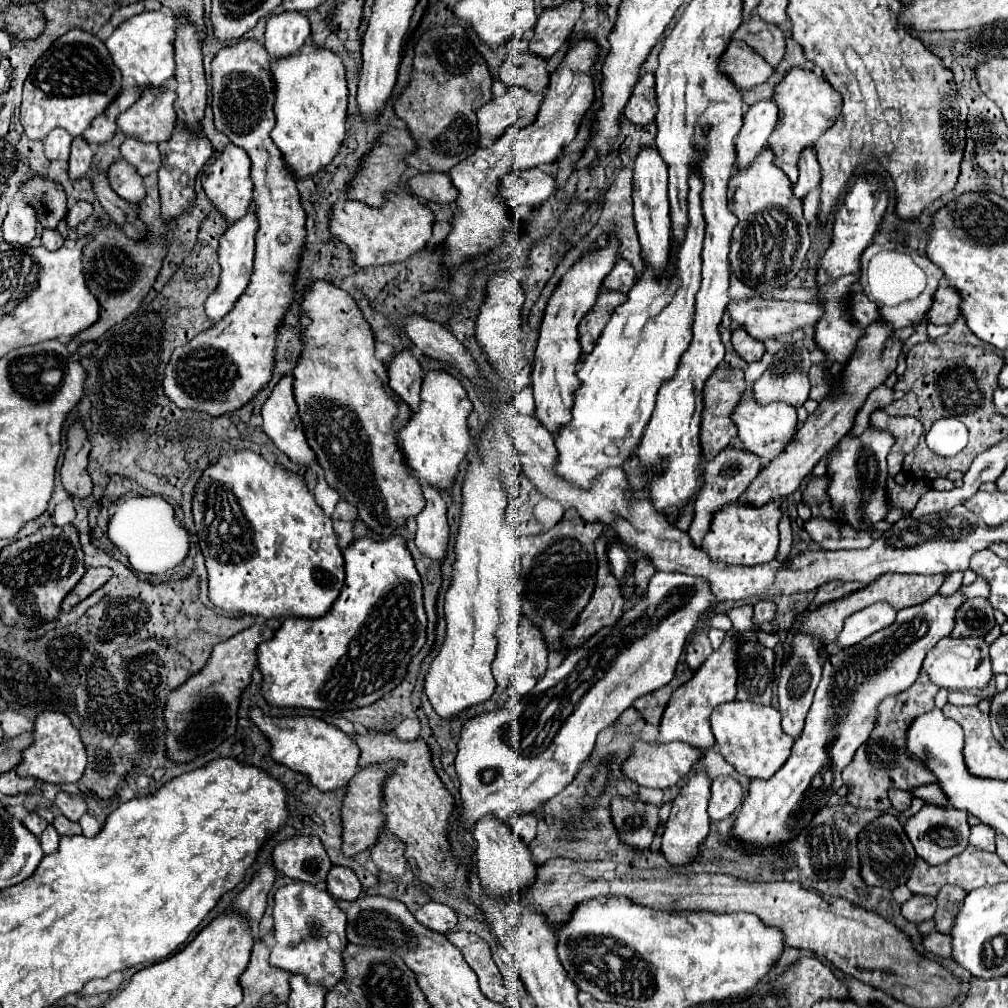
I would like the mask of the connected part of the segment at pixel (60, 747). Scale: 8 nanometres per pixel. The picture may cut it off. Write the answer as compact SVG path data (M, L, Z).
M45 710L35 718L33 744L23 750L23 762L19 762L15 772L19 776L33 776L43 782L67 784L67 782L77 782L81 778L85 766L87 766L85 746L79 738L79 732L71 724L71 720L61 712Z

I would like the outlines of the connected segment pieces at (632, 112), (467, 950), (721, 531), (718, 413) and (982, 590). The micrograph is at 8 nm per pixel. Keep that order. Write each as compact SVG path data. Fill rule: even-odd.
M647 72L639 78L631 100L625 106L623 112L633 124L651 124L655 122L657 114L657 98L655 98L655 76L653 72Z
M449 932L447 936L449 936L449 942L453 942L461 950L463 958L477 974L481 992L491 1002L503 1002L507 996L507 990L503 984L503 976L491 958L489 944L481 940L477 934L469 934L469 932Z
M735 502L715 514L711 530L703 538L701 548L715 562L725 562L735 566L757 566L763 562L771 562L779 550L779 530L777 530L779 520L781 520L781 508L775 502L767 502L761 508Z
M717 368L713 372L713 376L705 382L705 388L703 388L703 414L701 414L701 430L699 430L703 460L715 458L737 436L735 424L731 422L731 410L735 408L735 402L739 402L739 396L743 394L743 388L745 388L745 380L743 380L741 370L719 370Z
M978 576L975 582L969 586L962 585L959 591L963 594L963 597L967 599L975 597L987 598L990 594L990 587L985 578Z

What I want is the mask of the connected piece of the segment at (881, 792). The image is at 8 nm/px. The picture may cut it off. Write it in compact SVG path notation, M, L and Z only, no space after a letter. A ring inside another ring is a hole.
M921 672L919 678L913 682L913 686L909 686L907 690L903 690L897 696L885 698L877 706L879 714L877 714L871 738L863 746L859 746L853 760L843 770L843 782L849 788L847 802L851 802L853 806L859 806L859 808L885 812L885 810L889 810L889 798L887 798L889 788L913 790L917 786L935 782L935 776L931 772L927 772L927 768L923 768L921 762L911 762L907 758L905 740L907 740L907 726L911 724L911 720L917 714L923 714L923 712L929 712L935 708L937 692L939 692L939 688L927 678L925 672Z

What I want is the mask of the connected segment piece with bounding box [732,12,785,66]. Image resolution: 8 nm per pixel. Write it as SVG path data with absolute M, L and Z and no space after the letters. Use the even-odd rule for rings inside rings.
M755 12L751 18L745 18L739 30L732 35L732 39L743 40L749 44L759 56L763 56L771 66L777 66L785 52L785 34L779 26L763 22Z

